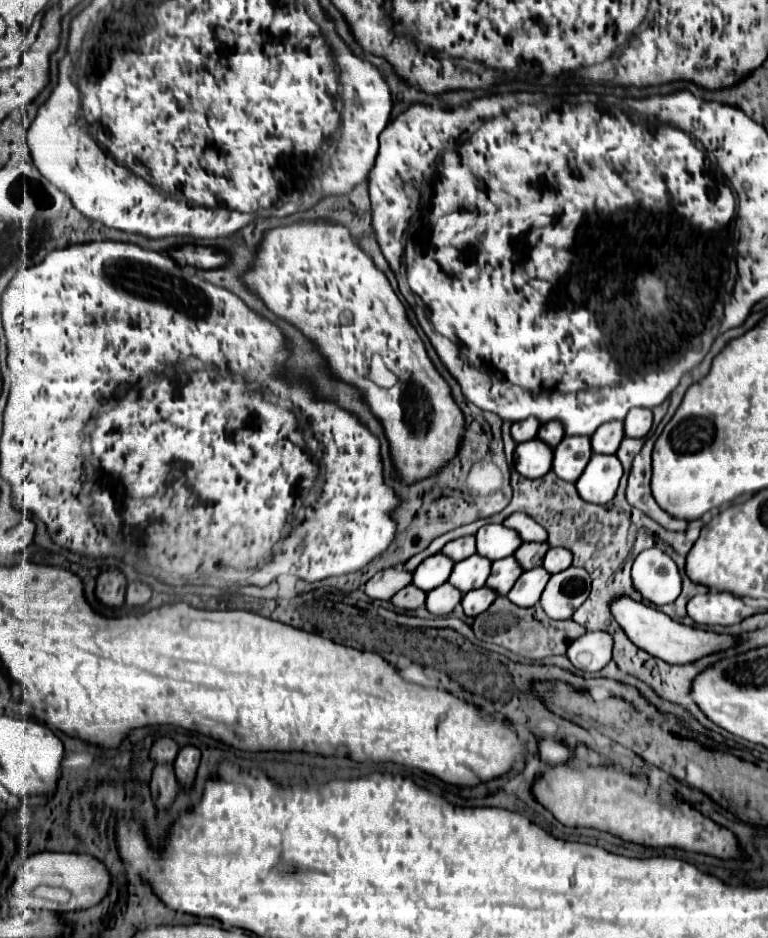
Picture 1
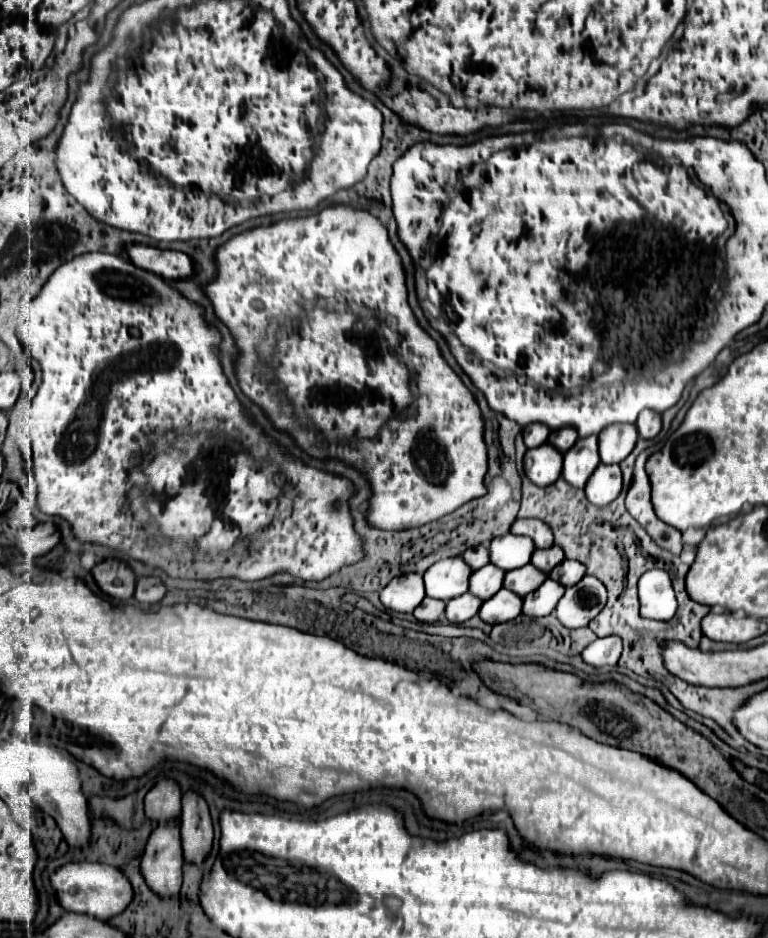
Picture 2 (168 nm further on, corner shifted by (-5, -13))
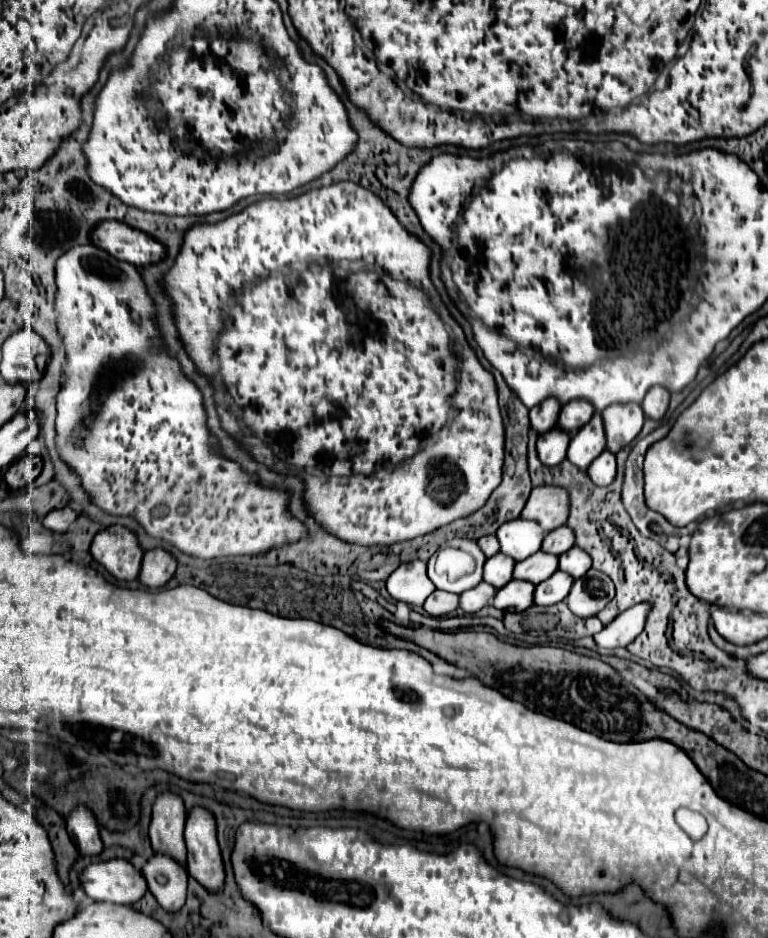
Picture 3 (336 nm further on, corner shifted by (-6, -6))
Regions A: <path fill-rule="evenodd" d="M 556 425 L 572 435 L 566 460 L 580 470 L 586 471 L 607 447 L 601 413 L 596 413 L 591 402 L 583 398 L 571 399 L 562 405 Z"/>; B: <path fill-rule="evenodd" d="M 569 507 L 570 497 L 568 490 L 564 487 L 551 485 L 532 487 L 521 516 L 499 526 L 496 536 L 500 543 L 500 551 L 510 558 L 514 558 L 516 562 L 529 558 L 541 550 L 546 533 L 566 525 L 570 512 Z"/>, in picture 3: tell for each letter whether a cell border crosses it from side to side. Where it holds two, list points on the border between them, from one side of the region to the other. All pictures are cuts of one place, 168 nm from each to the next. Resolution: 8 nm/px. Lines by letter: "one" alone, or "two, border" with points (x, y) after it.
A: two, border (596, 413), (584, 424), (572, 435)
B: two, border (519, 517), (533, 520), (545, 533)

